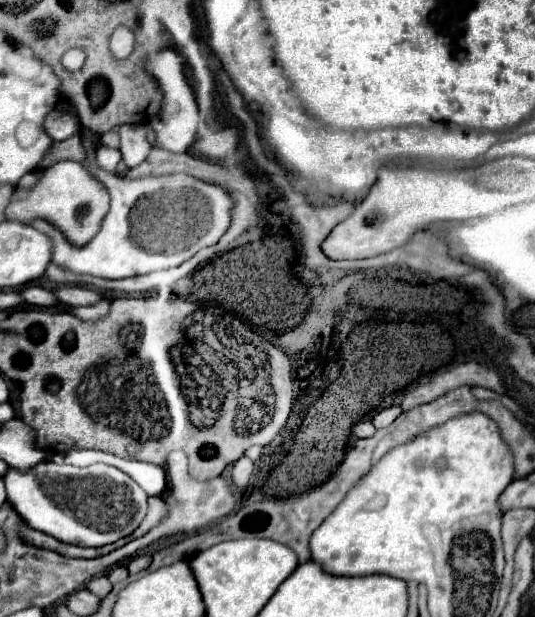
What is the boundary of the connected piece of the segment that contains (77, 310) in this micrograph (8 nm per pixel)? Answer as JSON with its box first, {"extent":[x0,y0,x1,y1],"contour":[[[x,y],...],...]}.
{"extent":[70,299,110,321],"contour":[[[104,299],[92,307],[72,307],[70,313],[76,315],[78,319],[84,319],[84,321],[96,321],[96,319],[104,317],[108,313],[108,309],[110,309],[110,301]]]}

